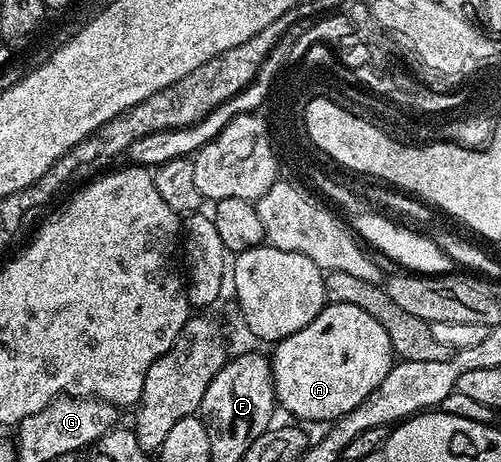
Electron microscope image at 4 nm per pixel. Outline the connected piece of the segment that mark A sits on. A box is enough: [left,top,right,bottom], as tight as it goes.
[270,303,394,422]

